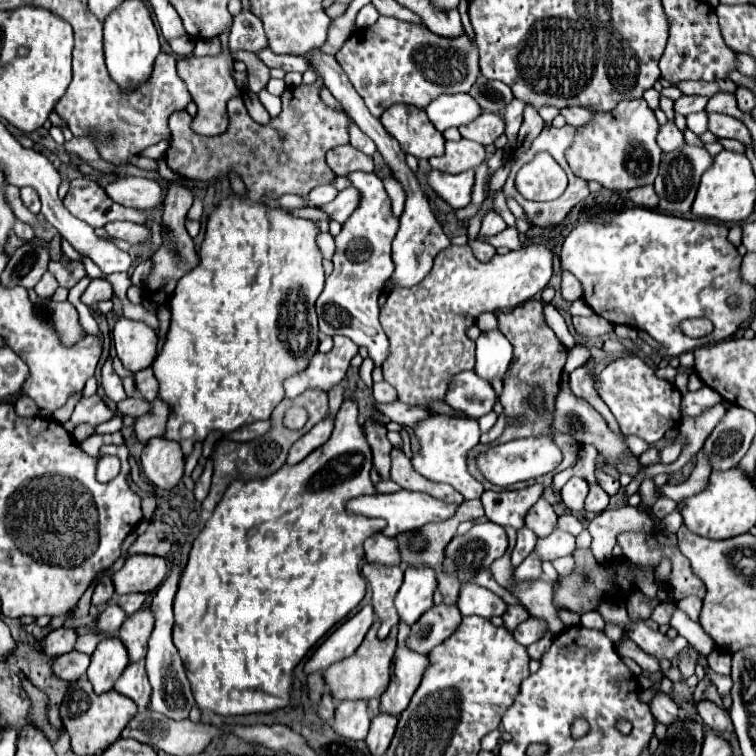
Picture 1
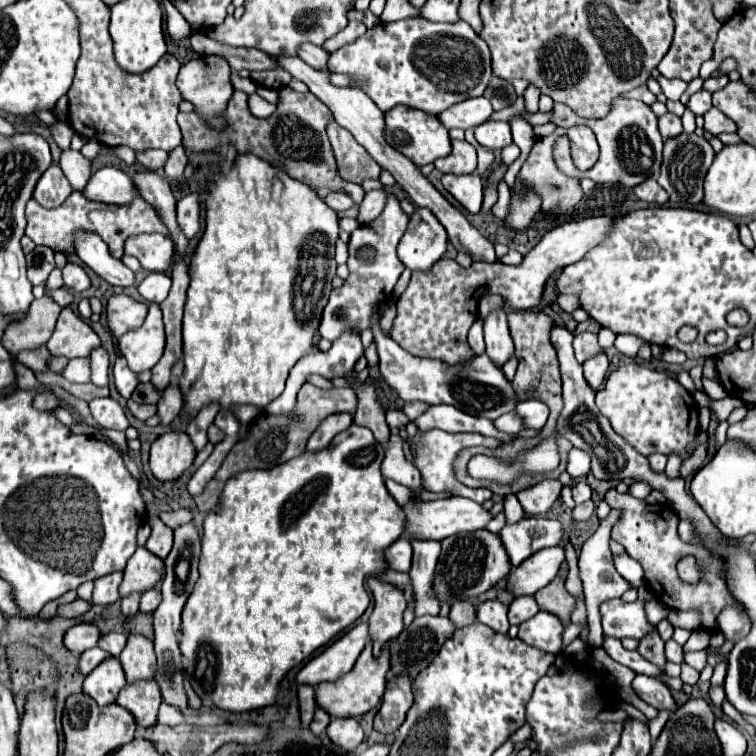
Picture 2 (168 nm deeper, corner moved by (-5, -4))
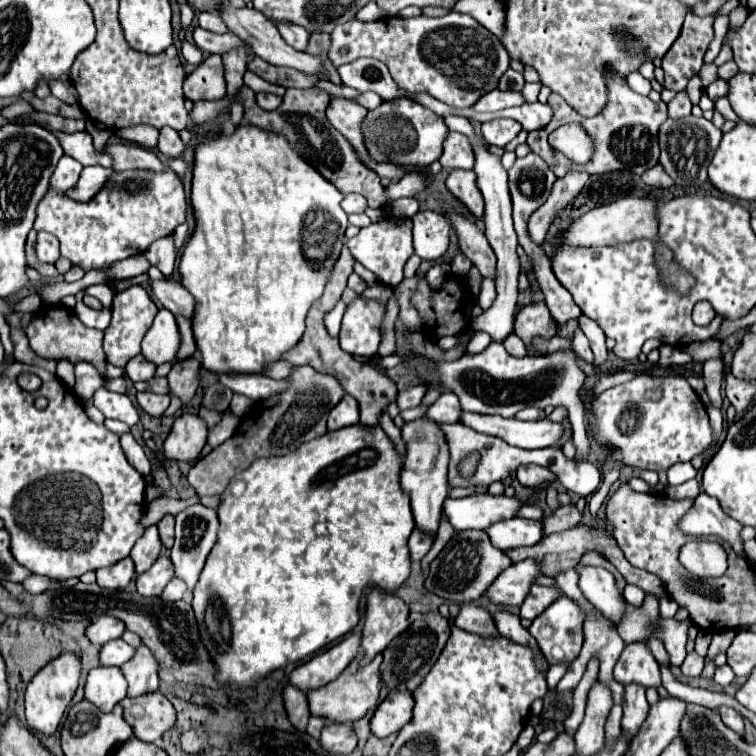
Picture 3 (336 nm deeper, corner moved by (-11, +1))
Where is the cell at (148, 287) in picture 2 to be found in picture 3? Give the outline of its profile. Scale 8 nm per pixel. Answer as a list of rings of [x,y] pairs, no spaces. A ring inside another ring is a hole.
[[[153,280],[151,282],[155,296],[163,302],[167,310],[171,310],[177,316],[185,316],[187,320],[193,318],[195,312],[195,298],[181,286],[177,280]]]

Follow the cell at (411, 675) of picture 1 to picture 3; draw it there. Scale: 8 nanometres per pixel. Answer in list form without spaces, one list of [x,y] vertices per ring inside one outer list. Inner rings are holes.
[[[391,690],[387,698],[377,706],[369,728],[373,736],[385,738],[393,732],[399,732],[405,722],[411,720],[413,710],[413,696],[407,690]]]

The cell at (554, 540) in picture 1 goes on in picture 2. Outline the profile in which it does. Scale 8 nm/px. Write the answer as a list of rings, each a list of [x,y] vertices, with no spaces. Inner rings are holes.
[[[563,545],[537,551],[537,555],[531,555],[529,559],[525,559],[525,563],[521,563],[511,571],[507,591],[511,591],[515,597],[535,595],[535,591],[539,591],[541,587],[549,585],[555,579],[559,565],[563,561],[565,561]]]

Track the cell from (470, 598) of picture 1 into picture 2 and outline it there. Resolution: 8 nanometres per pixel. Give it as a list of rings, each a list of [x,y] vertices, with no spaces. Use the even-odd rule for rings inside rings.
[[[485,601],[477,605],[477,621],[489,625],[497,633],[507,633],[509,621],[507,621],[507,605],[501,601]]]

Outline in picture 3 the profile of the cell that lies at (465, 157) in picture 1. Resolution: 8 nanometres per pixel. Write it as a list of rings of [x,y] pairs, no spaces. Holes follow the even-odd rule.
[[[449,132],[447,140],[443,142],[443,154],[439,158],[443,168],[463,168],[463,170],[473,170],[473,148],[469,140],[463,134]]]

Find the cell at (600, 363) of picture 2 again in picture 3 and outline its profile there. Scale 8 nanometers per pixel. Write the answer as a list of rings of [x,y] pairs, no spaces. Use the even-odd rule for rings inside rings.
[[[587,316],[579,318],[579,326],[585,332],[585,336],[589,338],[591,350],[595,354],[595,366],[603,366],[605,360],[607,360],[607,348],[605,348],[605,334],[603,334],[603,330]]]

